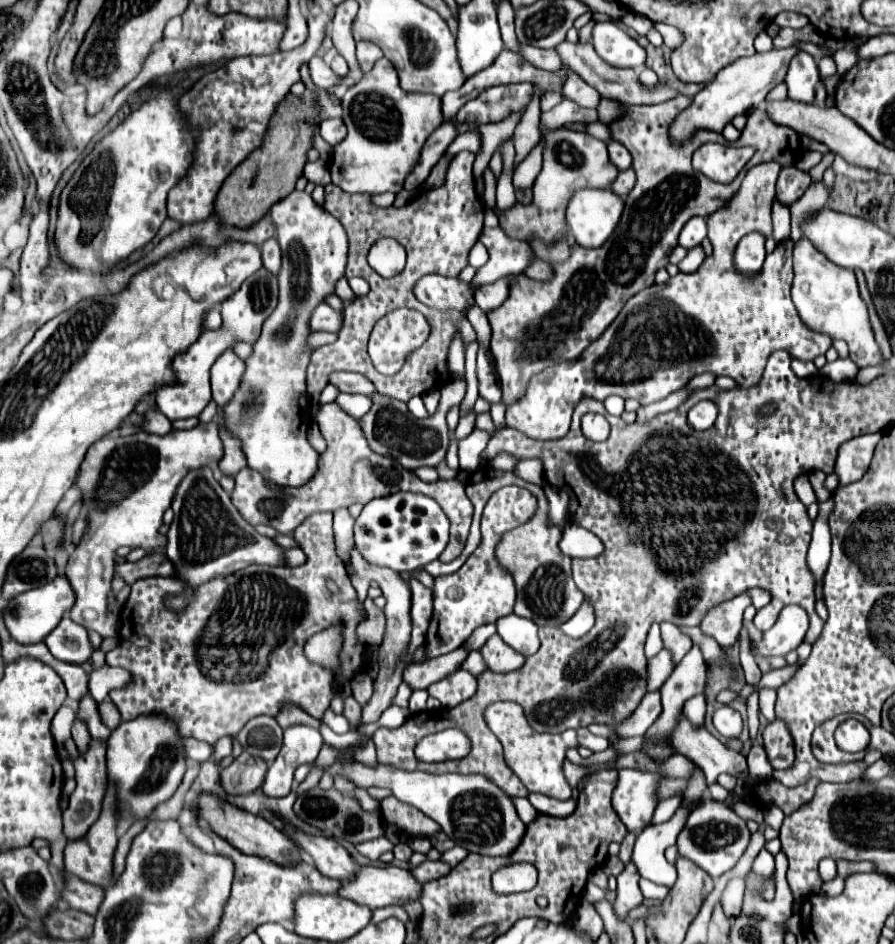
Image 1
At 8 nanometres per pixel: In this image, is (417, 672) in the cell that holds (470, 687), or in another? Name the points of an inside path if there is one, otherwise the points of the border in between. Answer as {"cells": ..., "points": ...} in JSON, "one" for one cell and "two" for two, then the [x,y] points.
{"cells":"two","points":[[427,690],[429,686],[432,686],[432,683],[444,679],[444,677],[451,675],[454,671],[461,668]]}

